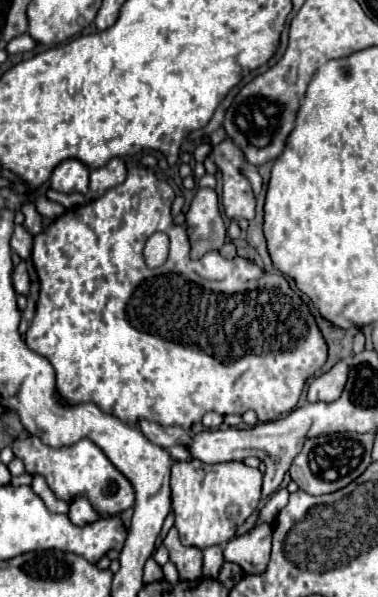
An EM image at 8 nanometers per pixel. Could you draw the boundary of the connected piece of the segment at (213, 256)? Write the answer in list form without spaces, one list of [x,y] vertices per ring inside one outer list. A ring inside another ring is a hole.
[[[132,167],[124,183],[108,189],[100,199],[66,209],[58,219],[50,223],[50,227],[40,231],[34,237],[34,247],[32,247],[32,261],[40,279],[40,297],[36,305],[36,315],[24,335],[26,345],[52,363],[56,371],[56,393],[62,403],[66,405],[94,403],[104,413],[114,415],[120,421],[130,423],[130,425],[138,423],[140,419],[146,419],[146,421],[154,421],[160,425],[176,425],[182,429],[190,429],[208,411],[216,411],[220,415],[230,415],[230,413],[242,415],[248,409],[254,409],[260,421],[274,421],[282,415],[288,415],[296,407],[306,379],[314,375],[328,357],[326,341],[322,339],[314,317],[310,315],[302,299],[290,289],[286,277],[280,275],[278,271],[274,271],[272,275],[266,275],[262,269],[254,265],[254,261],[248,261],[242,257],[224,259],[218,251],[210,251],[198,261],[188,259],[188,253],[190,253],[188,235],[182,225],[172,223],[172,215],[170,215],[172,201],[174,201],[174,191],[166,181],[160,181],[152,171],[144,167]],[[156,231],[164,231],[170,237],[170,255],[162,267],[148,269],[144,263],[142,251],[144,251],[146,239]]]

